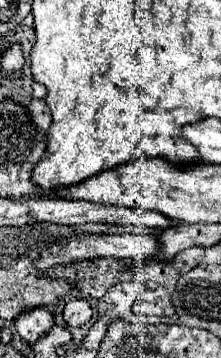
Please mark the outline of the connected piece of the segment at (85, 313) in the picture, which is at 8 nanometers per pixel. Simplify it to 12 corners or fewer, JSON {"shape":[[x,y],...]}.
{"shape":[[74,298],[64,306],[70,328],[84,326],[92,308],[88,300]]}

